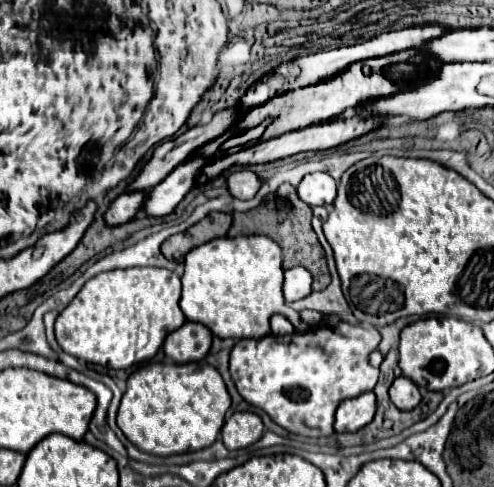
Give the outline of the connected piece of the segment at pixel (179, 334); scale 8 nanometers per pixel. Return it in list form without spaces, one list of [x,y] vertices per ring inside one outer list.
[[[185,322],[181,328],[173,330],[163,344],[165,354],[175,364],[203,360],[211,348],[211,330],[197,322]]]

